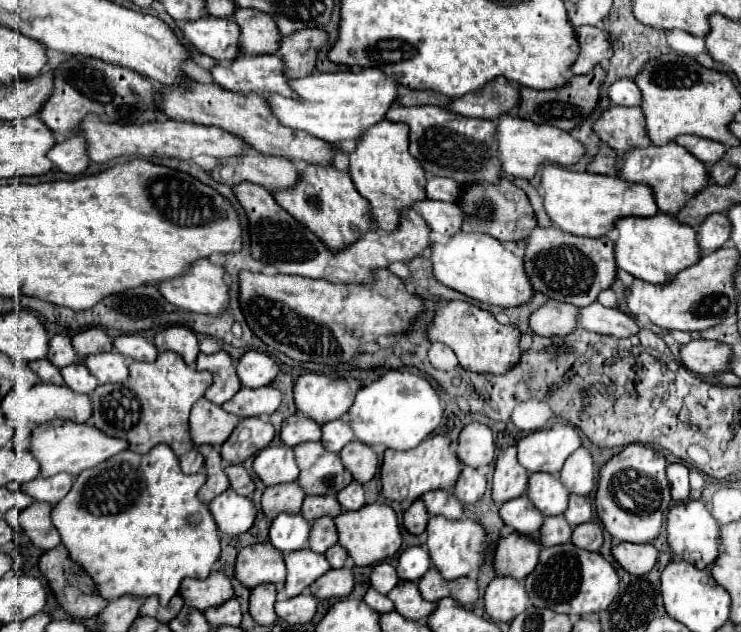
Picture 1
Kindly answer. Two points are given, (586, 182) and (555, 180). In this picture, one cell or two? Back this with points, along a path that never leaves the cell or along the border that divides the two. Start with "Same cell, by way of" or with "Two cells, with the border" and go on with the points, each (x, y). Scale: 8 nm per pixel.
Same cell, by way of (556, 187)

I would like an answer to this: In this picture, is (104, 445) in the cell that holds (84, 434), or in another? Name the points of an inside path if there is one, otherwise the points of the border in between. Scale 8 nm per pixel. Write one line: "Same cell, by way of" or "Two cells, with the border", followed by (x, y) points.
Same cell, by way of (94, 441)

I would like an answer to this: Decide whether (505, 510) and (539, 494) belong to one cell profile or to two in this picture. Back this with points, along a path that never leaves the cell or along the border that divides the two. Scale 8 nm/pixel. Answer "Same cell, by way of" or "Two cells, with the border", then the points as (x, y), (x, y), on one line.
Two cells, with the border (527, 493), (533, 506), (536, 506), (536, 509), (545, 516)

